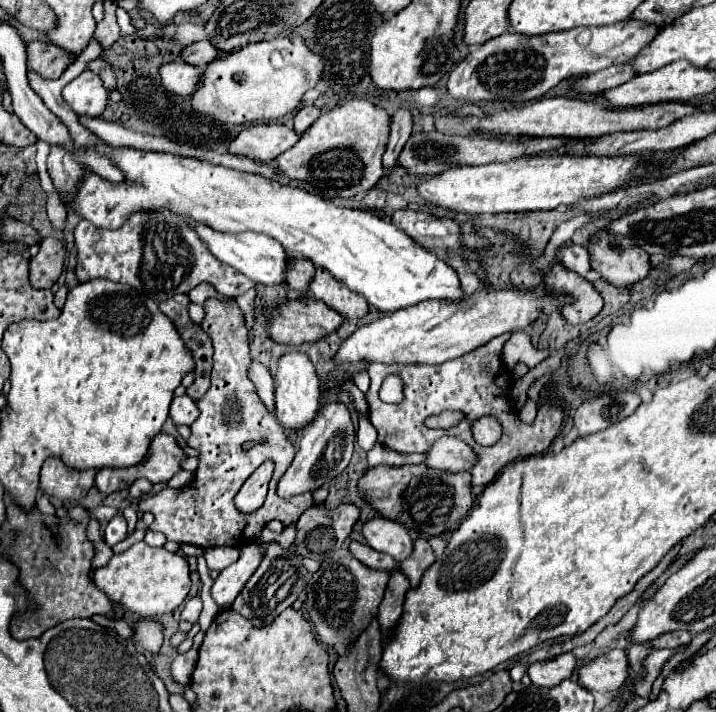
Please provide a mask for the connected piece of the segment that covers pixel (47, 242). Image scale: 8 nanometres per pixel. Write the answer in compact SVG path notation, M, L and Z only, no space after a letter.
M46 237L40 245L40 253L30 259L32 285L36 289L50 289L64 269L64 257L66 257L64 243L54 237Z

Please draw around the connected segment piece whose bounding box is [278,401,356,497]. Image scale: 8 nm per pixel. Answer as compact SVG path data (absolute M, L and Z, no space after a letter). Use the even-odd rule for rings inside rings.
M340 401L322 405L318 409L316 417L312 419L312 423L308 423L308 427L304 429L302 439L298 443L300 449L298 449L292 465L288 467L288 471L284 473L284 477L278 483L280 497L292 497L292 495L308 493L318 487L330 485L330 481L336 475L340 475L350 463L350 457L354 451L354 437L356 437L356 427L354 427L348 407Z

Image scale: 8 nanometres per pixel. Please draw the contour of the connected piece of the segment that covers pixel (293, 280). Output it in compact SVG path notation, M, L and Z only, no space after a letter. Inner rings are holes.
M288 257L288 273L286 273L286 283L290 289L296 291L308 291L308 285L314 277L314 265L308 259L294 259Z

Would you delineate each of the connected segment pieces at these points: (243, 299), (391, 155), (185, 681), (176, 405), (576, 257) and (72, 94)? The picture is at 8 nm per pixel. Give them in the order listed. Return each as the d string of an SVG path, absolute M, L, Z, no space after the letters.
M250 289L250 293L244 293L244 295L240 295L236 298L236 303L240 305L240 309L242 309L244 313L245 323L248 329L250 329L252 323L254 323L254 297L256 297L256 289Z
M398 109L392 115L392 133L390 133L390 143L384 153L384 175L388 175L404 147L404 141L408 141L412 133L412 111L410 109Z
M186 651L186 653L176 655L170 665L170 677L180 685L190 685L196 659L198 659L198 651Z
M188 395L174 397L170 405L170 419L174 421L174 425L192 425L196 417L198 417L198 405L192 397Z
M568 245L568 247L558 249L554 261L560 261L558 265L562 265L564 269L574 271L574 273L578 273L582 277L590 271L588 251L586 251L586 247L580 247L580 245Z
M86 69L80 77L72 79L64 89L62 97L78 115L92 115L98 117L106 109L108 91L104 89L100 77Z

